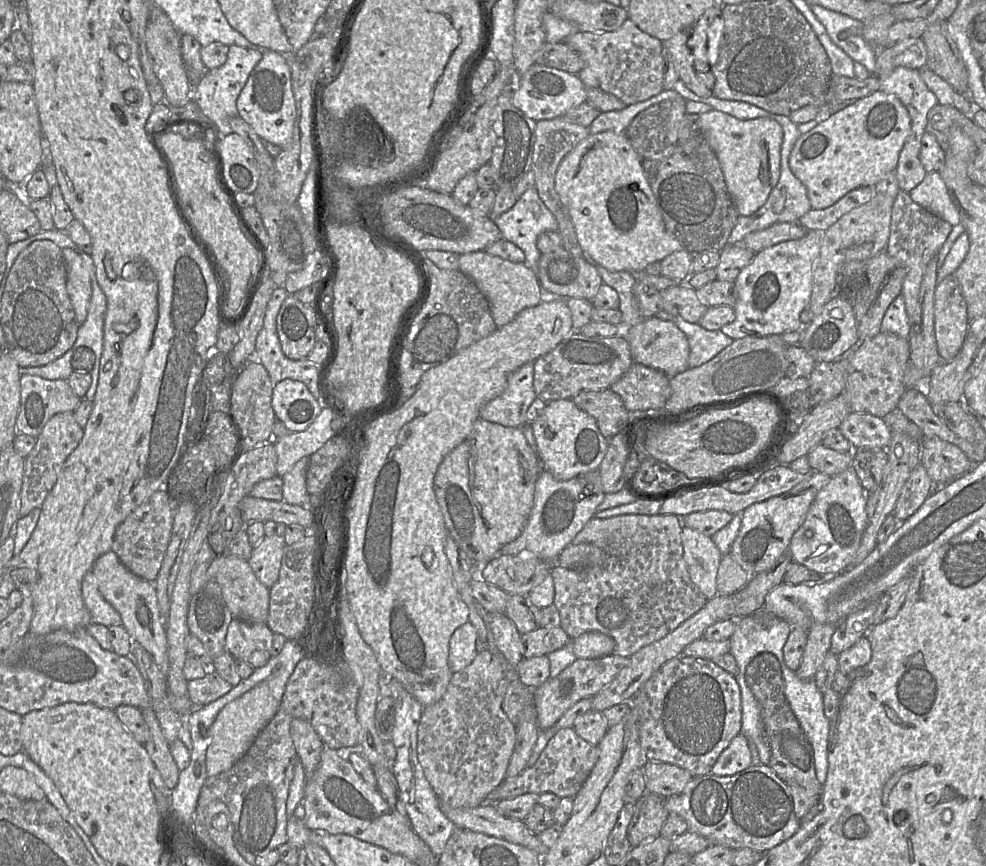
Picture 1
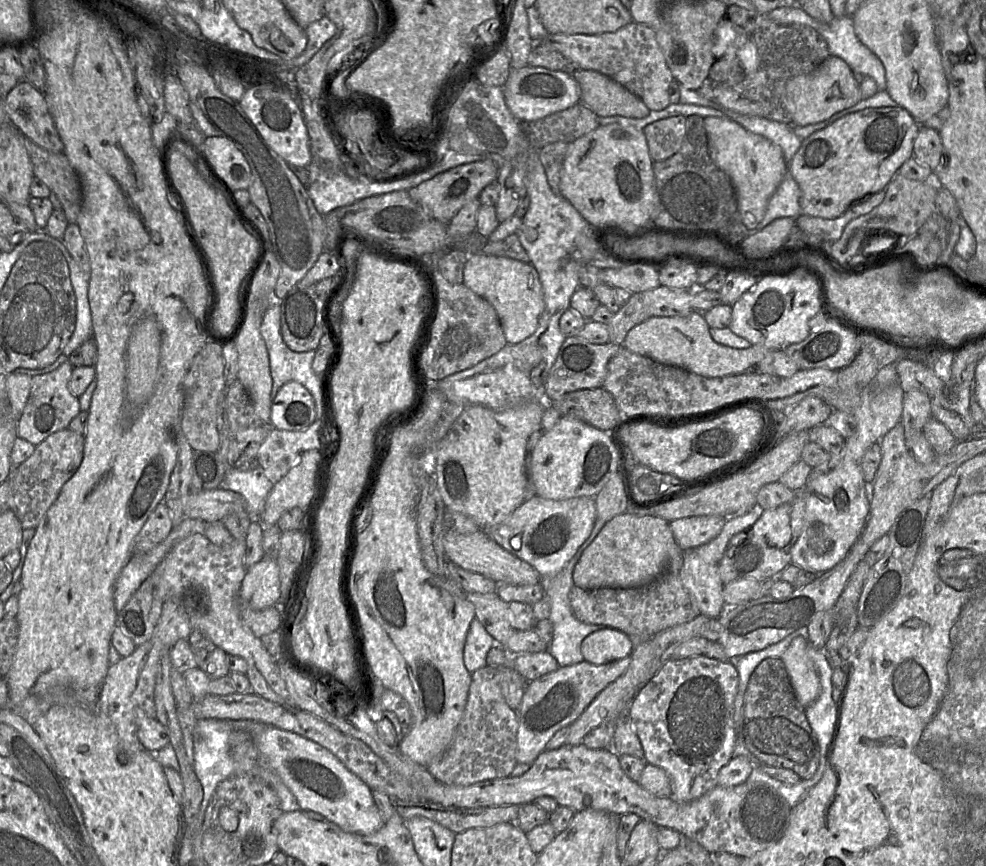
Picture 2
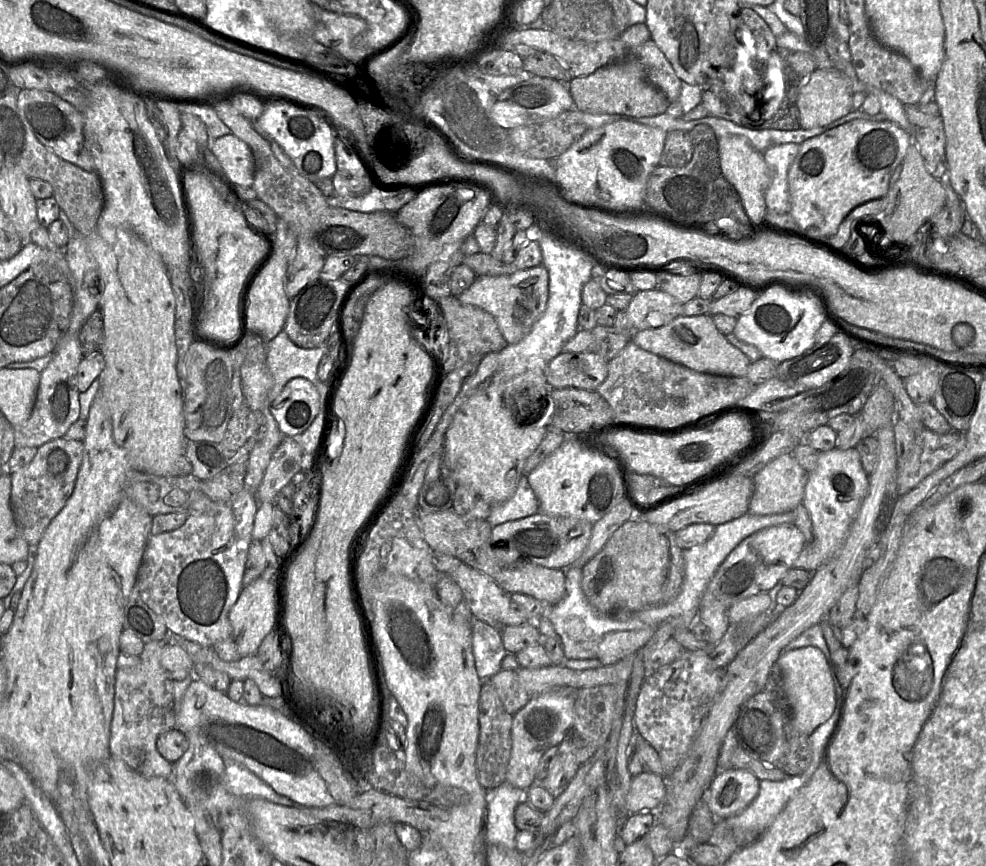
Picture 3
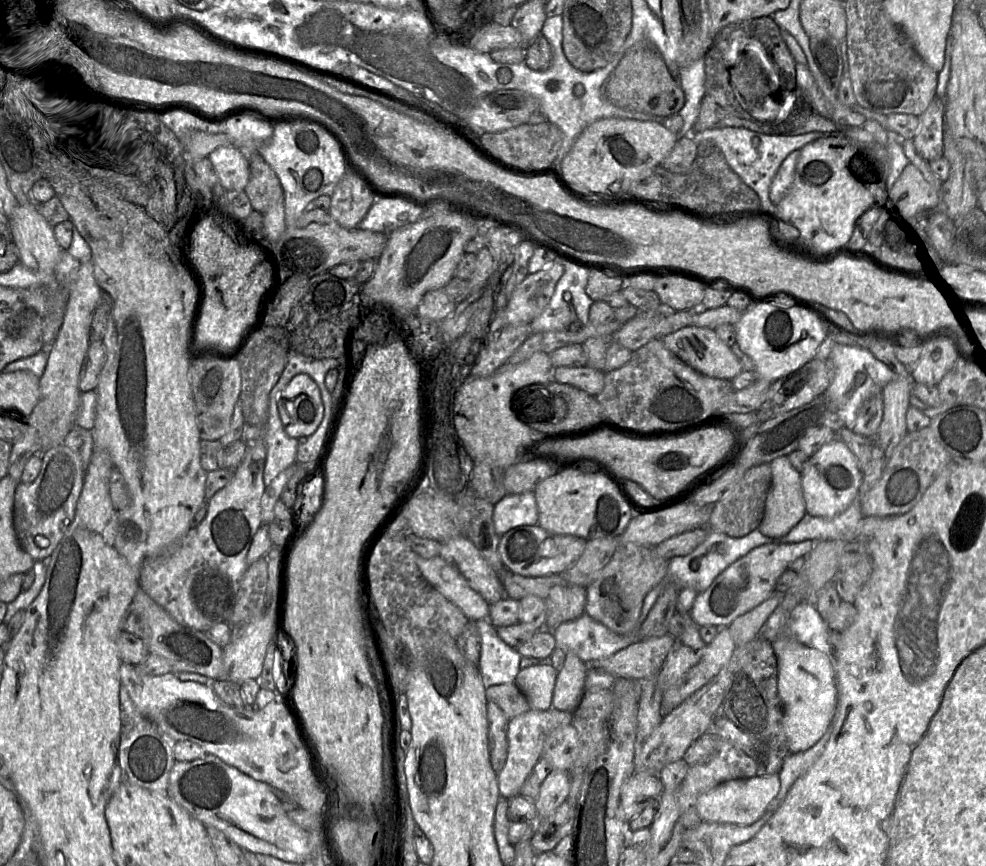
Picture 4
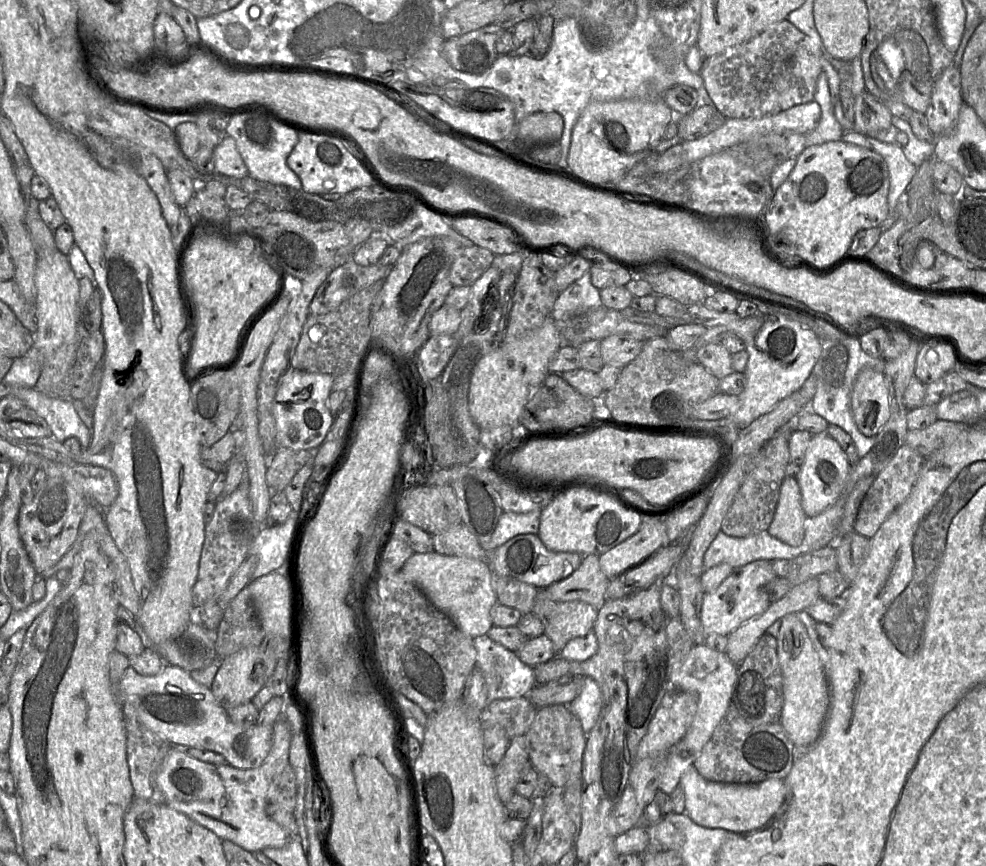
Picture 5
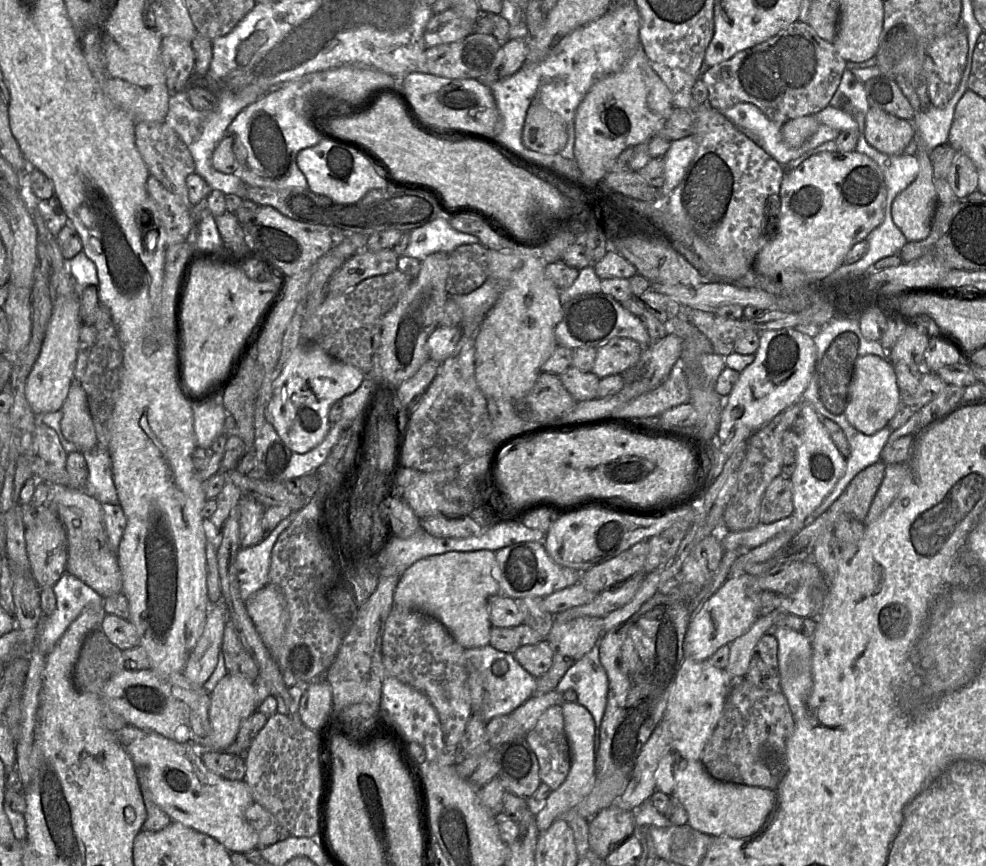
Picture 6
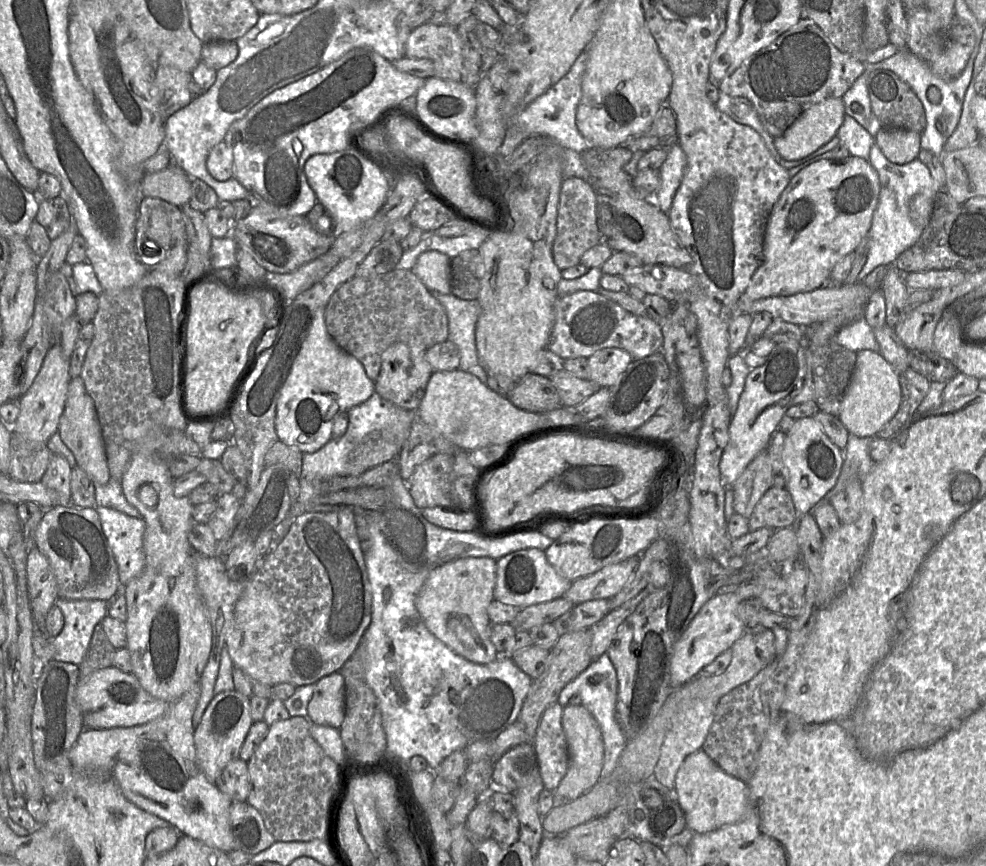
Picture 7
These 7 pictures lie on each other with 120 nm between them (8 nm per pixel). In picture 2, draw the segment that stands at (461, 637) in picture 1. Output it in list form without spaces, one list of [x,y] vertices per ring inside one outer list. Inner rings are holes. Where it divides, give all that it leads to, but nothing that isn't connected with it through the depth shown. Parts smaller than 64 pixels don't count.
[[[474,619],[467,633],[464,646],[464,664],[470,673],[487,665],[486,657],[495,645],[495,639],[478,619]]]

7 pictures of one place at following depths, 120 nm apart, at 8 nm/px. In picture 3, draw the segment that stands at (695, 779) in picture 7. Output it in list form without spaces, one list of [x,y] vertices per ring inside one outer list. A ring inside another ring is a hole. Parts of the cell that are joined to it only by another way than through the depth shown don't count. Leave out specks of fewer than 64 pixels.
[[[730,768],[716,774],[706,803],[717,819],[726,819],[745,810],[759,793],[760,780],[751,772]]]

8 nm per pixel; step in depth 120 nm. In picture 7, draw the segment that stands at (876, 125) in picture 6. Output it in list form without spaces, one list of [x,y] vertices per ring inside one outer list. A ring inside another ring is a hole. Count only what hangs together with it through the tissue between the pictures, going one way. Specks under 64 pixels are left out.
[[[881,127],[874,137],[884,157],[893,164],[907,164],[917,158],[920,151],[920,133],[890,127]]]

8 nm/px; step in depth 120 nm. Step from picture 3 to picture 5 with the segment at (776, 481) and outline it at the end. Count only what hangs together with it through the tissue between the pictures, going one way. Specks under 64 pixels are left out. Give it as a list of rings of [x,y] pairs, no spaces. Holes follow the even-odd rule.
[[[785,476],[781,484],[775,514],[767,531],[778,540],[797,546],[804,536],[805,518],[797,478]]]

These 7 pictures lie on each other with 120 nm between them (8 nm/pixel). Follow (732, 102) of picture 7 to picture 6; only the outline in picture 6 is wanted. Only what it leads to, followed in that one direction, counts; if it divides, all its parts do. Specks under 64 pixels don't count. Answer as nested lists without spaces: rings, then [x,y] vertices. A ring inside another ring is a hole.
[[[739,103],[721,112],[782,166],[803,155],[803,145],[789,146],[782,137],[782,125],[769,120],[755,105]]]

